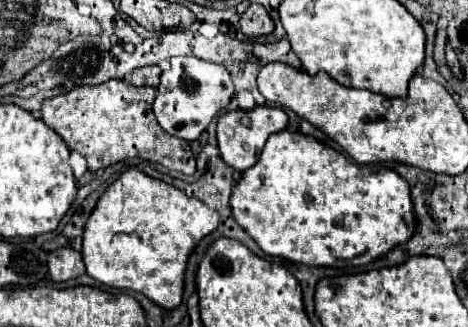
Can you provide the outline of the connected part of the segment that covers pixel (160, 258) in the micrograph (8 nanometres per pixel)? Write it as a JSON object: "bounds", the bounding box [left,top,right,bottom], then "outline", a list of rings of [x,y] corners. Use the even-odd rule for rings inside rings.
{"bounds":[83,170,219,310],"outline":[[[127,170],[99,198],[83,234],[83,262],[97,282],[145,294],[173,310],[181,304],[185,268],[195,246],[219,226],[217,210],[139,170]]]}

